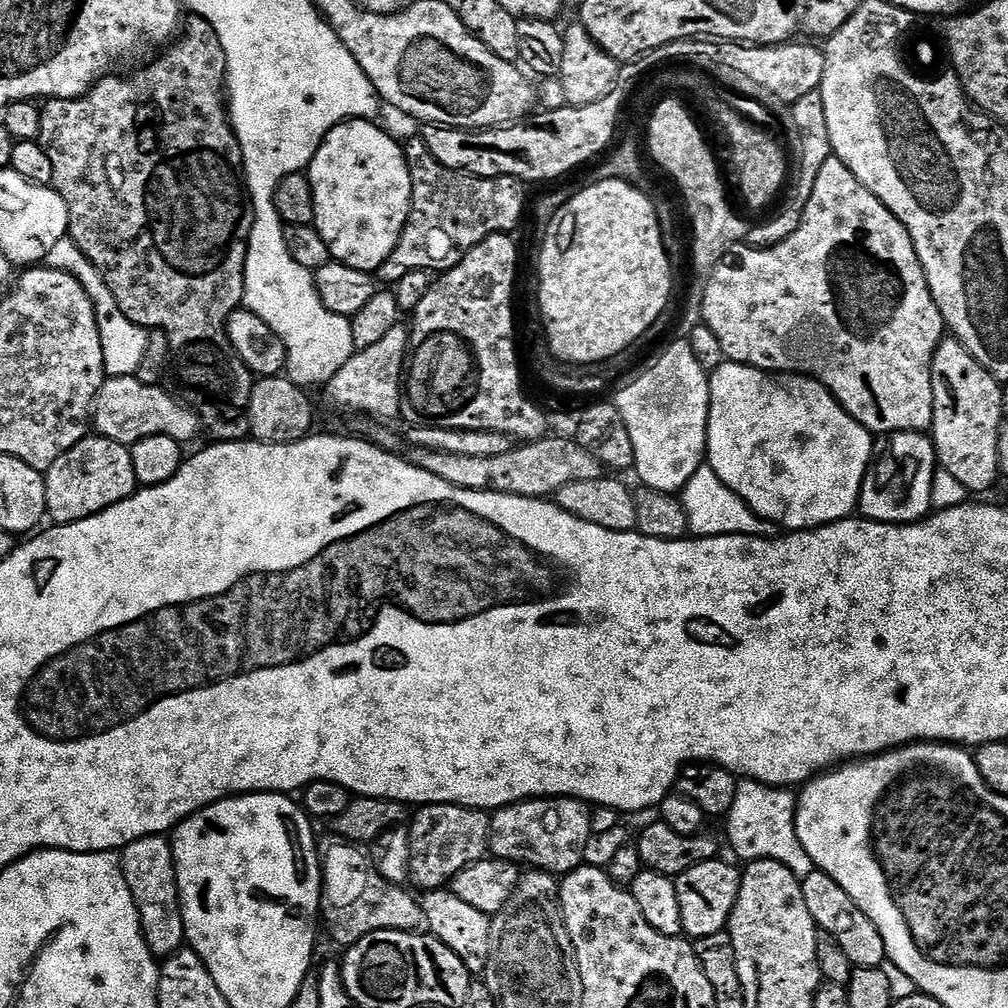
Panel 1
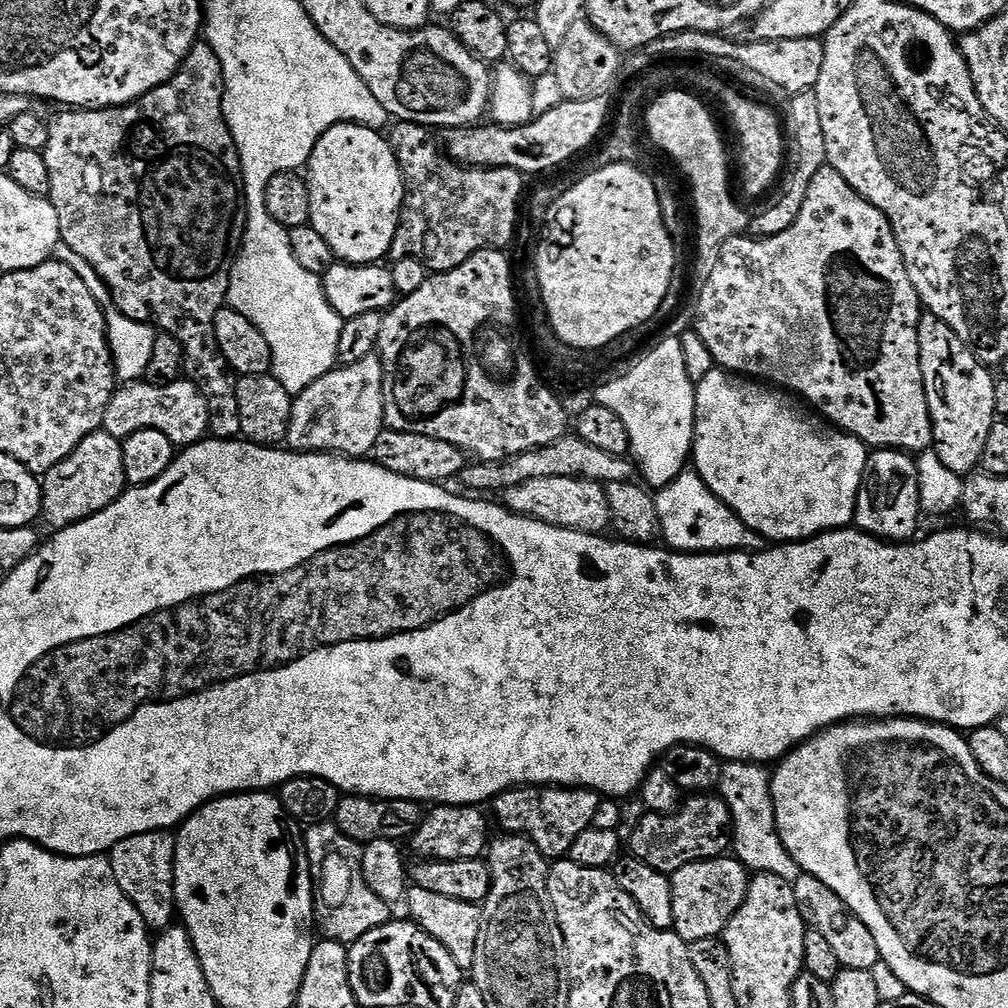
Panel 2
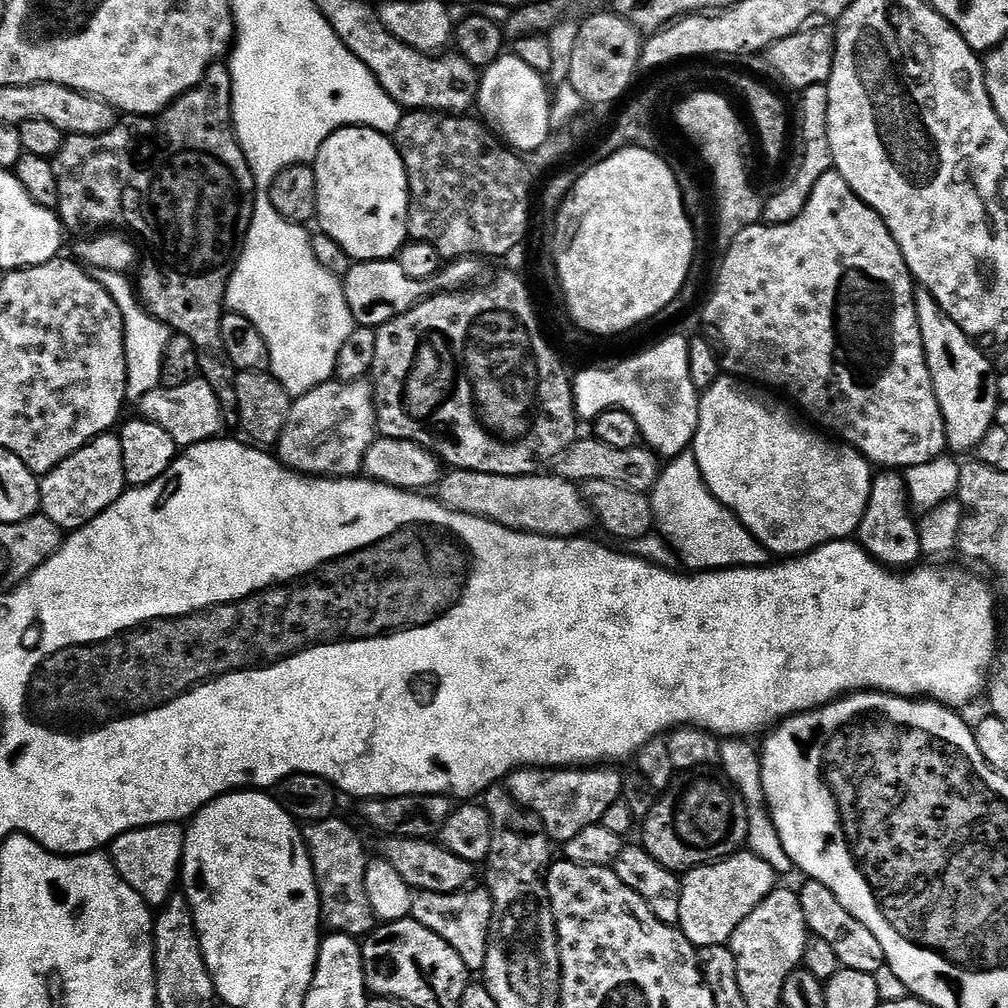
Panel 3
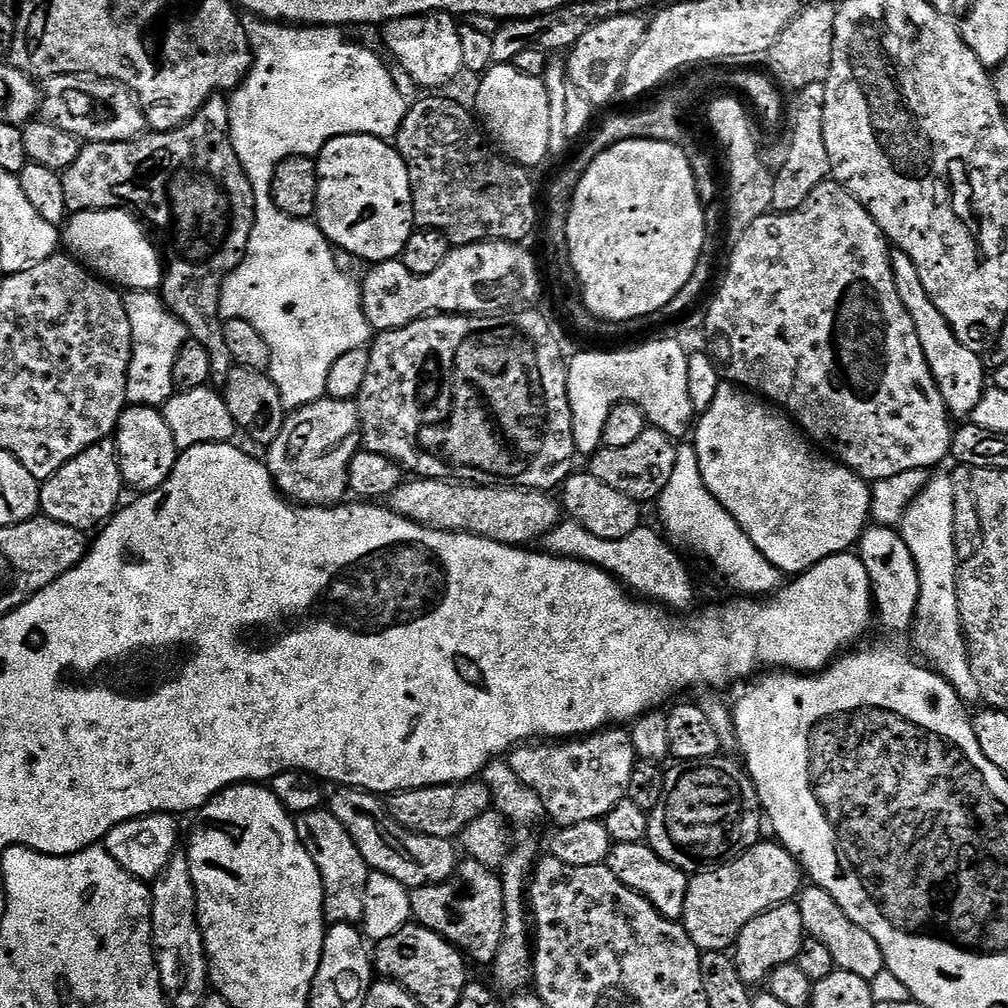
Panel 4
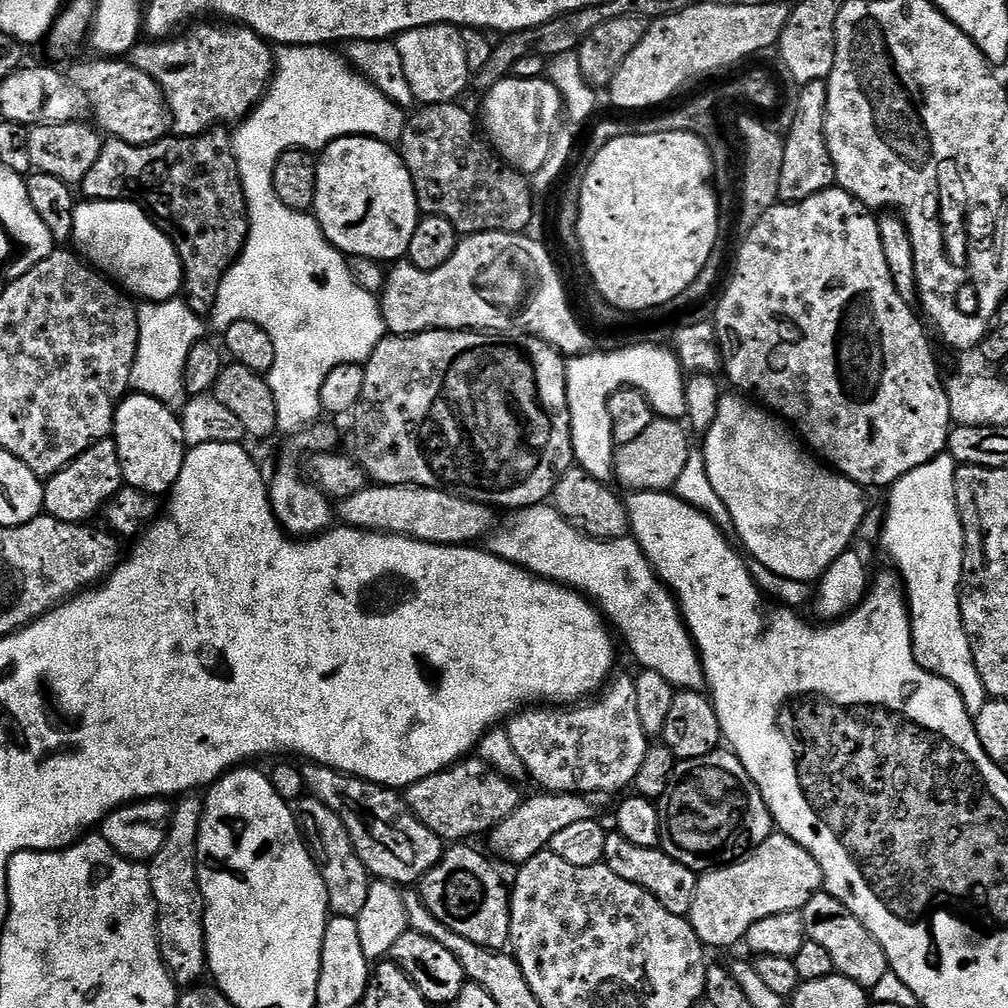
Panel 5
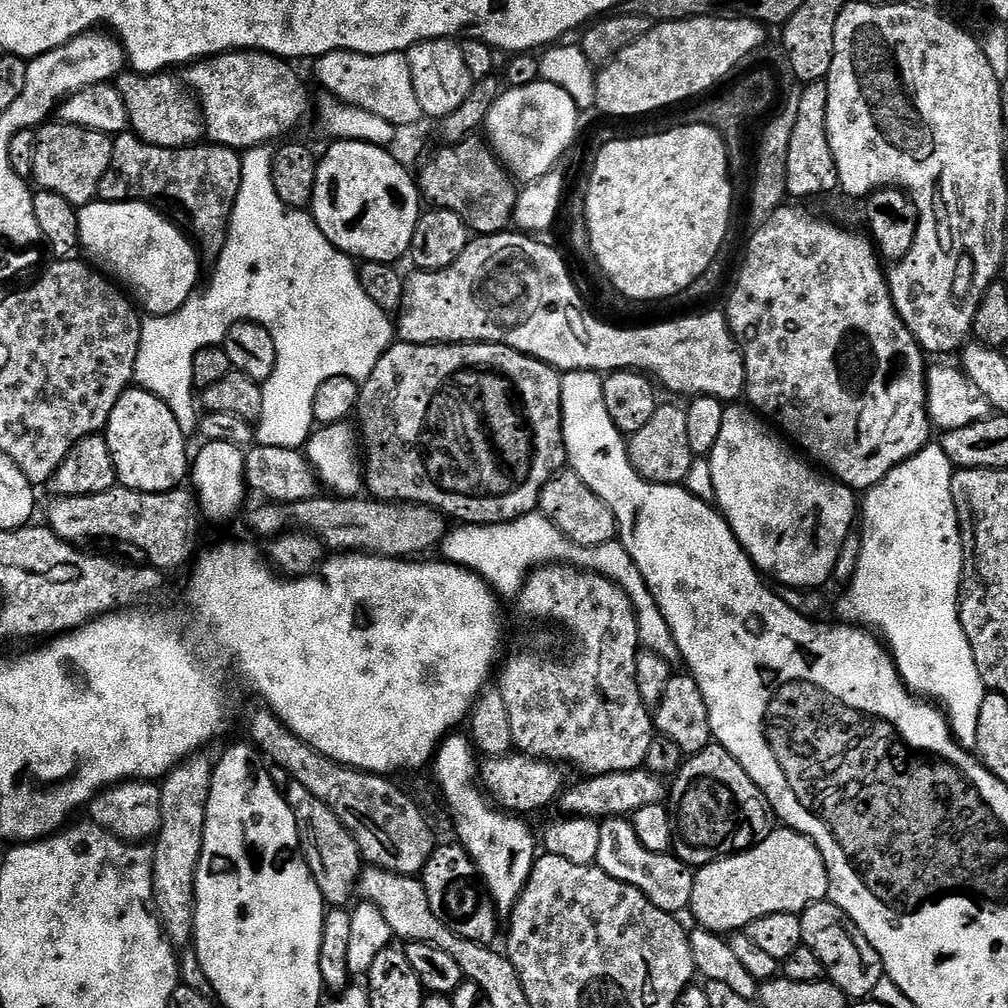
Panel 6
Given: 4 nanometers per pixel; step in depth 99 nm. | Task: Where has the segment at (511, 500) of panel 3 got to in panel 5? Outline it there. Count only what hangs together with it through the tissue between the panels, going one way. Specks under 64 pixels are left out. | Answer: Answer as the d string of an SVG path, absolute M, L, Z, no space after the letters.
M372 484L358 494L339 501L338 520L341 525L360 528L363 532L386 532L390 536L405 536L427 544L472 546L493 531L493 509L487 504L463 500L440 488L419 488L413 484L390 486Z

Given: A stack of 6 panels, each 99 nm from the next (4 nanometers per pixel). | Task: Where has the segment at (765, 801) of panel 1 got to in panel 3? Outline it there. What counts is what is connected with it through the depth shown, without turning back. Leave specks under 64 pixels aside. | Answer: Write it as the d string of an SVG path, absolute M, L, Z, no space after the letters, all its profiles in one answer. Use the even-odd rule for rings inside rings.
M728 738L720 745L719 767L724 768L723 775L727 783L740 793L740 797L746 802L748 807L748 843L747 847L758 858L770 862L770 866L777 874L793 871L794 865L790 854L786 854L786 846L782 846L782 838L772 821L772 815L764 802L764 791L762 790L762 766L760 758L761 749L756 748L751 739L748 738ZM728 775L728 776L727 776Z

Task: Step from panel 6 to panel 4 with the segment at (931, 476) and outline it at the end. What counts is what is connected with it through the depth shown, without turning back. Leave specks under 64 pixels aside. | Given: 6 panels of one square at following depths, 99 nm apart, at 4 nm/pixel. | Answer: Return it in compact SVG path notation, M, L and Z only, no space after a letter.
M945 474L929 479L928 485L915 502L908 508L903 524L898 531L910 546L916 568L920 572L920 607L916 610L915 619L920 624L920 633L916 644L925 656L927 663L939 672L953 690L965 702L981 699L978 682L974 682L972 662L968 646L960 626L958 598L956 597L956 487L952 484L951 475Z

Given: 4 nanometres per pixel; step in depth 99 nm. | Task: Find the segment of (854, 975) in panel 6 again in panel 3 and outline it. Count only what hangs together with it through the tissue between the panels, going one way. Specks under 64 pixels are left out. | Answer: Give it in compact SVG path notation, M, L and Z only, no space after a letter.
M811 878L803 882L805 884L799 885L798 891L802 902L802 914L806 914L809 933L824 939L834 949L834 954L838 954L843 967L875 974L886 964L878 938L874 938L874 934L870 934L870 930L866 930L866 926L862 926L862 922L858 922L858 918L854 918L854 914L850 914L850 910L846 910L846 906L842 906L838 898L834 898L832 891L822 886L822 882Z

